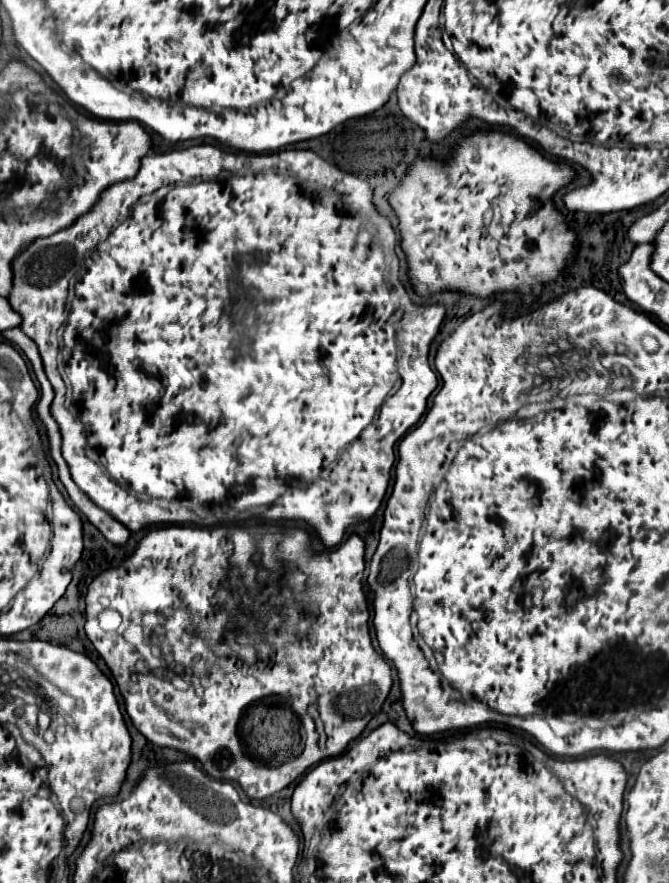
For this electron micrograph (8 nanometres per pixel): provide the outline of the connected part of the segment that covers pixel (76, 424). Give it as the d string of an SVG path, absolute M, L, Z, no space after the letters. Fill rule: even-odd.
M197 146L197 148L187 148L187 150L175 150L175 152L169 152L169 154L147 154L147 156L145 156L145 158L143 158L143 160L141 160L141 168L139 168L139 170L137 170L137 174L135 174L135 176L133 176L133 178L129 178L129 180L121 180L121 182L115 182L115 184L111 184L111 186L109 186L109 188L105 188L105 190L103 190L103 192L101 192L101 196L99 196L99 200L97 200L97 202L95 202L95 206L93 206L93 208L91 208L91 210L89 210L89 212L85 212L85 214L81 214L81 216L79 216L79 218L77 218L77 220L75 220L75 222L73 222L73 224L71 224L71 226L67 226L67 228L63 228L63 230L59 230L59 232L55 232L55 234L51 234L51 236L47 236L47 238L37 238L37 240L33 240L33 242L31 242L31 244L29 244L29 246L27 246L27 248L25 248L25 250L21 250L21 252L19 252L19 254L17 254L17 256L15 256L15 258L13 258L13 262L11 262L11 270L13 270L13 286L11 286L11 290L9 290L9 294L7 294L7 300L9 300L9 304L11 304L11 308L15 308L15 312L17 312L17 314L19 314L19 316L21 316L21 326L19 326L19 328L21 328L21 330L23 330L23 332L25 332L25 334L27 334L27 336L29 336L29 338L31 338L31 340L33 340L33 342L35 342L35 344L37 344L37 348L39 348L39 354L41 354L41 360L43 360L43 368L45 368L45 374L47 374L47 378L49 378L49 382L51 382L51 386L53 386L53 390L55 390L55 400L53 400L53 404L51 404L51 416L53 416L53 418L55 418L55 422L57 422L57 424L59 424L59 430L61 430L61 454L63 454L63 458L65 458L65 462L67 462L67 466L69 466L69 472L71 472L71 478L73 478L73 482L75 482L75 484L77 484L77 486L79 486L79 490L83 490L83 492L85 492L85 494L87 494L87 496L89 496L89 498L91 498L91 500L93 500L93 502L95 502L95 504L99 504L99 508L101 508L101 510L105 510L105 512L109 512L109 514L111 514L111 516L113 516L113 518L115 518L115 520L119 520L119 522L121 522L121 524L125 524L125 526L127 526L127 530L129 530L129 532L139 532L139 530L143 530L143 528L147 528L147 526L153 526L153 524L197 524L197 520L199 520L199 516L195 516L195 514L197 514L197 512L199 512L199 510L213 510L213 508L215 508L215 506L219 506L219 504L225 504L225 506L231 506L231 508L233 508L233 510L237 510L237 512L243 512L243 510L249 510L249 508L253 508L253 506L269 506L269 508L271 508L271 504L273 504L273 502L275 502L275 500L277 500L277 498L281 498L281 496L283 496L283 494L285 494L285 492L287 492L287 490L289 490L289 488L291 488L291 492L299 492L299 488L315 488L315 496L319 496L319 512L295 512L295 516L299 516L299 520L303 520L303 524L305 524L305 526L309 526L309 528L313 528L313 530L315 530L315 534L317 534L317 536L319 536L319 540L321 540L321 542L323 542L323 546L337 546L337 544L339 544L339 542L341 542L341 540L343 540L343 536L345 536L345 530L347 530L347 528L349 528L349 526L355 526L355 524L363 524L363 522L367 522L367 520L369 520L369 518L371 518L371 516L373 516L373 514L375 514L375 512L377 512L377 510L379 510L379 506L381 506L381 500L383 500L383 496L385 496L385 492L387 492L387 486L389 486L389 480L391 480L391 466L393 466L393 462L395 462L395 450L393 450L393 448L395 448L395 442L397 442L397 440L399 440L399 438L403 438L403 436L405 436L405 432L407 432L407 430L409 430L409 428L411 428L411 426L413 426L413 424L417 424L417 420L419 420L419 418L421 418L421 416L423 416L423 412L425 412L425 406L427 406L427 398L429 398L429 396L431 396L431 392L433 392L433 390L435 390L435 388L437 388L437 376L435 376L435 372L433 372L433 370L431 370L431 366L429 366L429 358L427 358L427 356L429 356L429 344L431 344L431 342L433 342L433 338L435 338L435 336L437 336L437 332L439 332L439 326L441 326L441 322L443 322L443 316L445 316L445 306L443 306L443 304L429 304L429 306L417 306L417 304L413 304L413 302L411 302L411 300L409 300L409 296L407 296L407 289L406 289L406 287L405 287L405 286L404 286L404 285L403 285L403 284L402 284L402 283L401 283L401 281L400 281L400 280L399 280L399 277L398 277L398 273L399 273L399 269L400 269L400 263L399 263L399 258L398 258L398 257L397 257L397 255L396 255L396 246L397 246L397 244L398 244L398 242L397 242L397 234L396 234L396 232L393 232L393 227L392 227L392 226L391 226L391 223L390 223L390 222L389 222L389 220L388 220L388 219L387 219L387 218L385 218L385 216L381 216L381 214L379 214L379 212L377 212L377 210L376 210L376 208L375 208L375 206L374 206L374 205L373 205L373 202L372 202L372 198L373 198L373 192L372 192L372 190L371 190L371 188L370 188L370 185L369 185L369 184L368 184L368 183L367 183L367 182L366 182L366 181L365 181L365 180L362 180L362 179L361 179L361 178L359 178L359 177L358 177L358 176L355 176L355 174L352 174L352 173L348 173L348 172L346 172L346 171L343 171L343 170L339 170L339 168L337 168L337 166L333 166L333 164L329 164L329 162L325 162L325 160L323 160L323 158L321 158L321 156L317 156L317 154L315 154L315 152L313 152L313 151L312 151L312 150L303 150L303 149L286 149L286 150L284 150L284 151L283 151L283 150L280 150L280 151L276 151L276 152L264 152L264 153L247 153L247 152L226 152L226 151L225 151L225 150L221 150L221 148L217 148L217 146ZM163 186L167 186L167 188L169 188L169 190L167 190L167 194L163 194L163 196L161 196L161 198L157 198L157 194L155 194L155 192L157 192L157 190L159 190L159 188L163 188ZM71 280L73 280L73 282L75 282L75 286L73 286L73 300L69 300L69 316L67 316L67 296L71 296ZM61 328L63 328L63 334L61 334L61 338L63 338L63 344L61 344L61 346L59 346L59 372L55 372L55 348L51 348L51 344L59 344L59 332L61 332ZM367 426L375 426L375 434L363 434L363 430L365 430L365 428L367 428ZM215 428L217 428L217 430L219 430L219 428L221 428L221 432L223 432L223 436L221 436L221 448L219 448L219 446L215 446Z

